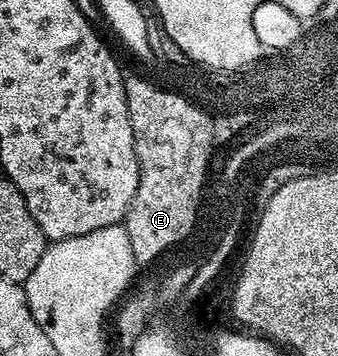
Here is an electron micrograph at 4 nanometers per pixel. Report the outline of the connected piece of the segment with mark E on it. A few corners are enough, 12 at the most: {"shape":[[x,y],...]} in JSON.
{"shape":[[125,75],[139,165],[123,220],[150,259],[189,231],[206,115]]}

